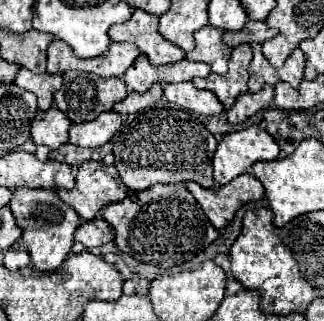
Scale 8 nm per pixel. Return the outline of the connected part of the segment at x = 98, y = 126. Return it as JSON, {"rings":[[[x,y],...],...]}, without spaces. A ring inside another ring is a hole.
{"rings":[[[108,111],[108,113],[100,113],[94,121],[88,123],[78,123],[70,127],[70,143],[78,145],[78,147],[102,147],[106,145],[112,135],[120,129],[122,119],[118,113]]]}

